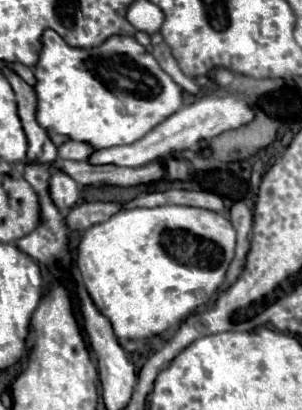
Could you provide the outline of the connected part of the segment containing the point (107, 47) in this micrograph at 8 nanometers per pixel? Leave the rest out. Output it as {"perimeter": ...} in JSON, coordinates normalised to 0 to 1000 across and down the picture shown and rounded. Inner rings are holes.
{"perimeter":[[[149,71],[136,85],[136,129],[129,149],[109,163],[116,178],[116,227],[123,227],[123,300],[162,324],[215,329],[242,344],[288,349],[308,363],[427,354],[460,344],[493,324],[493,315],[520,310],[546,285],[566,285],[606,256],[599,212],[526,163],[513,139],[447,100],[447,90],[374,85],[321,115],[268,120],[235,115],[209,100],[195,80],[175,71]],[[295,144],[434,144],[454,159],[480,163],[507,198],[493,193],[493,212],[513,212],[507,237],[440,232],[361,212],[334,198],[315,168],[295,168],[281,149]]]}

